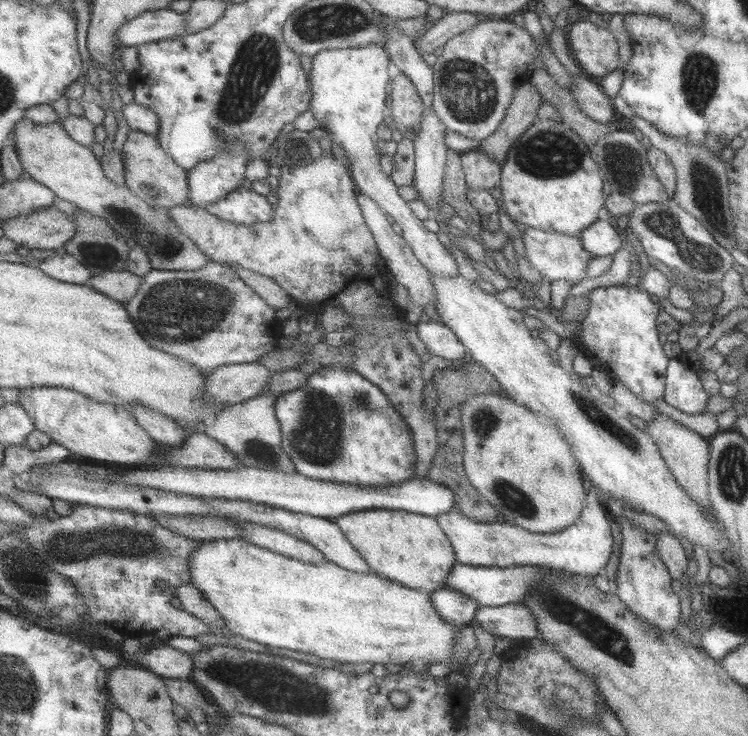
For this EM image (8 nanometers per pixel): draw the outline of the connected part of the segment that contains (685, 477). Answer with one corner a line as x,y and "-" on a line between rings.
659,413
648,422
648,434
657,444
662,458
666,461
667,467
673,474
674,480
688,493
692,501
700,505
700,509
706,509
710,513
715,513
710,504
708,496
709,481
709,454
710,443
708,438
686,428
683,424
672,420
669,416

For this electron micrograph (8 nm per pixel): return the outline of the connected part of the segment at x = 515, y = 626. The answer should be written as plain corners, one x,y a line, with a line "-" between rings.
524,602
499,607
482,605
475,621
494,636
530,640
543,638
537,616

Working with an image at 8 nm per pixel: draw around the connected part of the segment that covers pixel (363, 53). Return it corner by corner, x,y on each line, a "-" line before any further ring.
373,44
360,48
328,50
314,57
311,74
313,101
311,110
337,144
341,144
349,156
360,192
371,196
396,223
403,227
404,237
414,248
418,259
432,274
445,277
460,275
458,262
452,252
442,244
438,234
428,230
426,222
415,213
415,209
402,194
396,182
382,168
380,150
380,126
391,114
392,76
390,76
391,53
385,45

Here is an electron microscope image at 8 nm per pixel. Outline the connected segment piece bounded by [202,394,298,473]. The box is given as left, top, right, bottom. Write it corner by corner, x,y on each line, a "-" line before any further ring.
260,394
249,401
229,405
204,431
208,436
225,444
235,452
248,466
279,470
287,473
298,473
294,459
287,453
284,442
284,431
276,412
276,403
280,394

